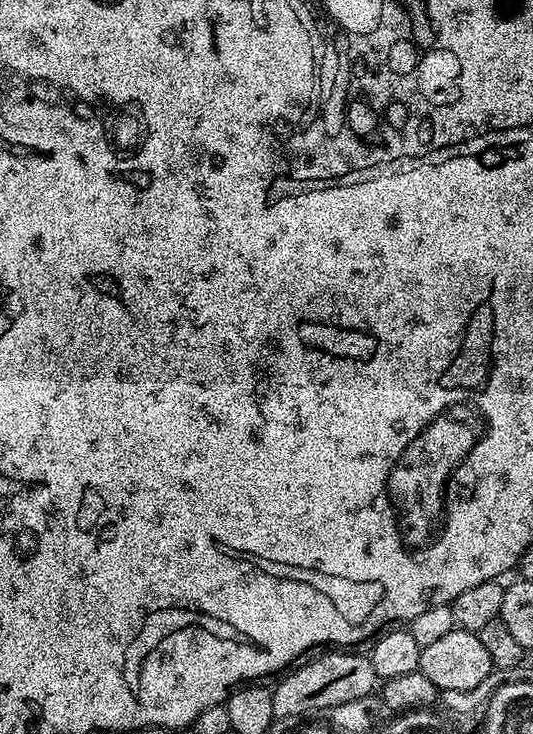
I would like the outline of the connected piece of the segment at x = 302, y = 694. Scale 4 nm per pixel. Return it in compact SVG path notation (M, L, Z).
M328 650L293 667L283 677L284 681L272 688L276 717L300 718L305 714L320 712L324 708L342 706L346 702L371 697L377 691L378 678L374 674L371 659L367 655L359 656L358 653L356 650Z

